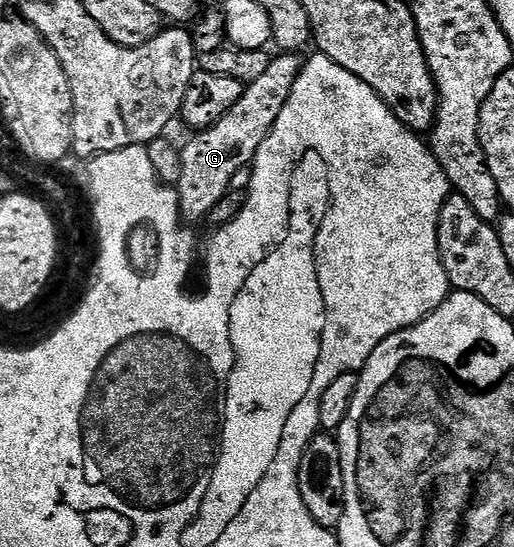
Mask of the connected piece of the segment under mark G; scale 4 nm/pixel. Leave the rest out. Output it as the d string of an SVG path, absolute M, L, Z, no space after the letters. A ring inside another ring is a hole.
M277 53L273 55L271 65L267 65L264 73L247 84L243 97L219 117L215 125L206 131L196 132L181 147L183 157L183 177L175 185L177 205L181 208L181 217L186 224L197 223L205 219L230 194L231 177L239 169L250 166L257 155L259 145L271 133L275 121L279 121L279 113L283 113L283 105L287 105L287 97L291 97L291 89L301 76L303 59L297 53Z

